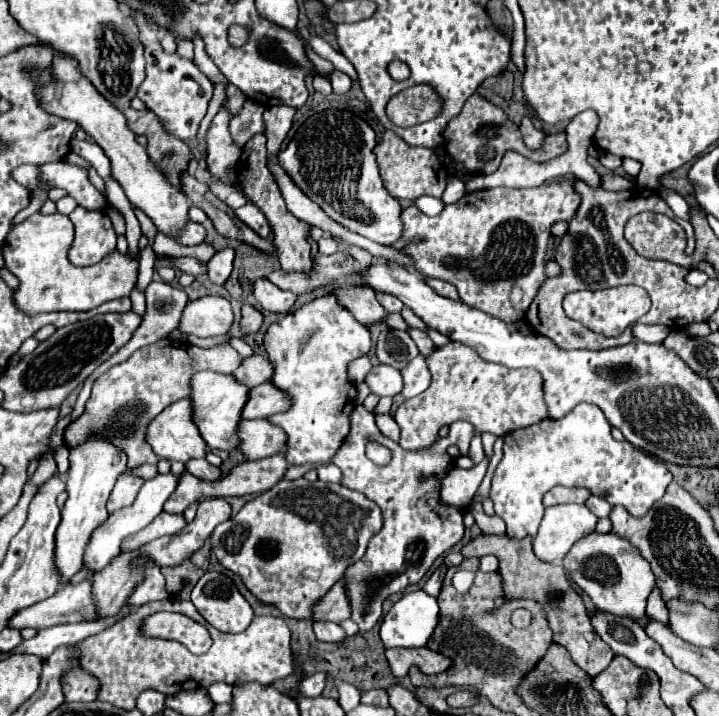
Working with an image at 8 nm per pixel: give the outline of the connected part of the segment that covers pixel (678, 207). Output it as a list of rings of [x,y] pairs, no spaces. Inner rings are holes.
[[[664,190],[662,194],[663,199],[669,207],[672,209],[674,212],[675,216],[689,221],[690,215],[689,215],[689,210],[690,207],[686,200],[677,192],[673,190]]]

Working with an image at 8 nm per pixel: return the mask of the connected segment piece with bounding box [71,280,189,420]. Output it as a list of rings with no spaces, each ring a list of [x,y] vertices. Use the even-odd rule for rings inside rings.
[[[153,280],[149,286],[147,286],[147,290],[145,290],[145,296],[147,296],[147,310],[145,310],[145,316],[143,316],[143,322],[139,324],[139,328],[133,332],[133,336],[131,336],[131,340],[127,342],[127,344],[123,344],[109,360],[105,360],[91,376],[89,376],[89,380],[85,382],[85,386],[83,386],[83,390],[81,390],[81,394],[79,394],[79,398],[77,398],[77,404],[75,404],[75,408],[73,408],[73,414],[71,414],[71,420],[77,420],[79,418],[79,414],[83,414],[83,410],[85,410],[85,402],[87,402],[87,398],[89,398],[89,390],[91,390],[91,382],[99,376],[99,374],[103,374],[107,368],[111,368],[113,364],[117,364],[117,362],[123,362],[123,360],[127,360],[135,350],[139,350],[139,348],[143,348],[143,346],[147,346],[147,344],[153,344],[153,342],[157,342],[157,340],[161,340],[161,338],[167,338],[175,328],[177,328],[177,324],[179,324],[179,316],[181,316],[181,312],[183,312],[183,308],[185,308],[185,304],[189,302],[189,298],[187,298],[187,294],[183,292],[183,290],[179,290],[179,288],[175,288],[175,286],[171,286],[171,284],[167,284],[167,282],[161,282],[161,280]]]

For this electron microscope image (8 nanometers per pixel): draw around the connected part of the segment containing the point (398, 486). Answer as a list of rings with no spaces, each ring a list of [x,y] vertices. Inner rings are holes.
[[[363,404],[355,406],[349,420],[351,430],[331,462],[343,472],[341,484],[355,484],[355,490],[367,494],[369,498],[377,498],[377,504],[383,512],[383,526],[369,540],[367,552],[343,574],[345,594],[351,604],[351,620],[359,626],[361,632],[367,632],[379,622],[381,606],[387,596],[401,592],[413,582],[419,582],[433,566],[433,562],[463,538],[465,506],[455,508],[453,504],[445,504],[441,500],[441,480],[455,466],[455,460],[445,456],[445,448],[449,444],[457,444],[461,456],[469,456],[469,442],[475,428],[467,422],[453,422],[445,438],[437,438],[429,448],[409,452],[381,434],[373,414],[367,412]],[[367,440],[385,444],[393,452],[389,466],[381,468],[365,456]]]

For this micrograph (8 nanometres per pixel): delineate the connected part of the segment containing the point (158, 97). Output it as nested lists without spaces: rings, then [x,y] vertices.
[[[135,14],[135,18],[141,30],[139,40],[145,46],[145,60],[147,60],[147,66],[145,66],[147,78],[139,86],[137,96],[147,104],[151,112],[155,112],[165,122],[165,128],[171,134],[179,136],[181,140],[195,138],[197,128],[203,116],[207,114],[207,104],[213,96],[213,84],[203,72],[199,72],[199,68],[191,60],[185,60],[179,54],[173,54],[173,56],[163,54],[157,42],[157,28],[153,20],[147,20],[145,16],[139,16],[139,14]]]

